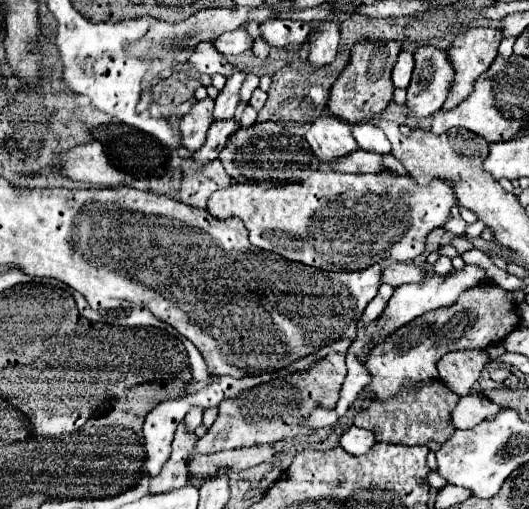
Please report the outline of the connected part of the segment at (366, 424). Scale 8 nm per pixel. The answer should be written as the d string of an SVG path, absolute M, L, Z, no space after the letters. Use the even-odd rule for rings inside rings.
M440 380L420 386L414 392L402 390L396 398L390 398L386 402L370 402L368 408L360 410L354 418L354 424L358 428L366 428L374 432L378 442L390 442L390 444L406 444L406 446L428 446L432 452L436 452L448 436L456 430L450 420L450 412L460 400L458 394L452 394Z

